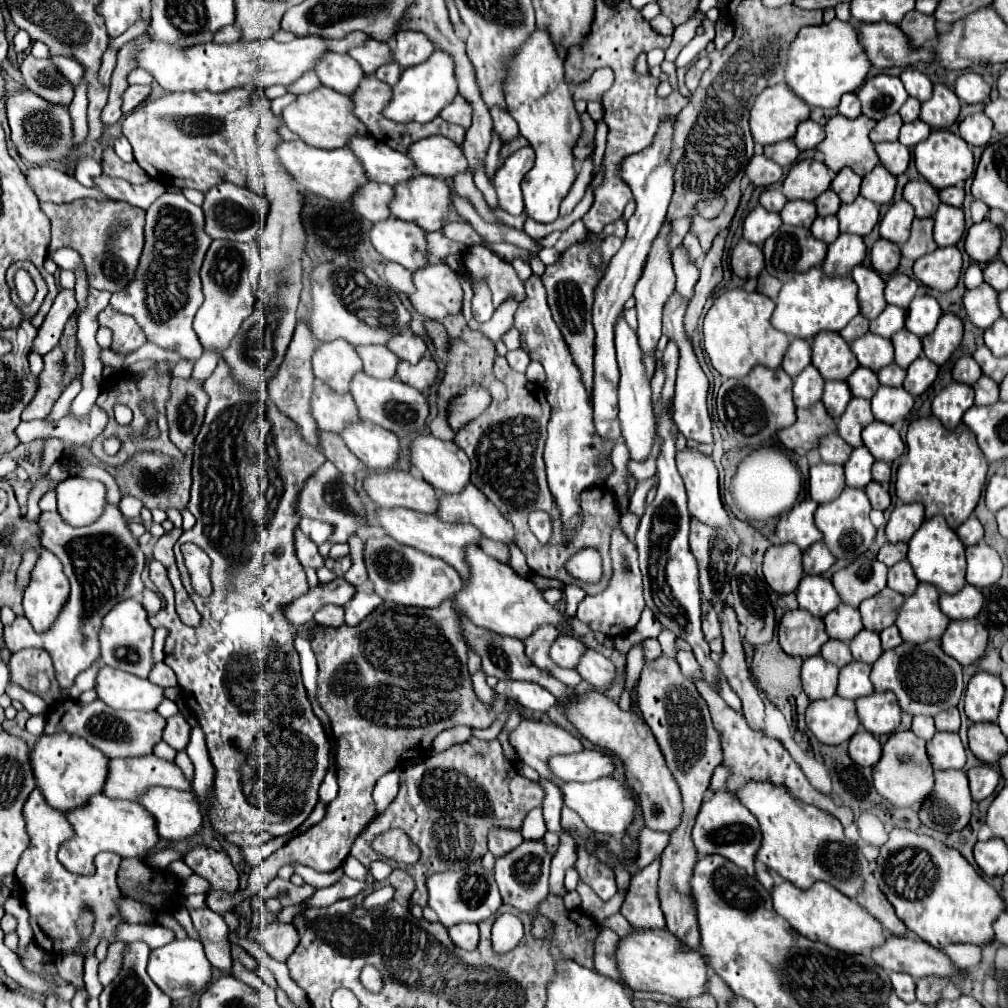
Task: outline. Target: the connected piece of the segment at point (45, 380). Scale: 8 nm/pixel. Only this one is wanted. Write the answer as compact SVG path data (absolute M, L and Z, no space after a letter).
M68 318L62 340L44 356L44 368L38 376L38 392L28 408L22 412L22 420L42 420L50 414L52 404L66 390L66 386L82 372L82 362L76 354L76 322Z

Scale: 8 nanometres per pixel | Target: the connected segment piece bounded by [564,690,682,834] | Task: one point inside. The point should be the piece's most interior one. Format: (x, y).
(598, 718)

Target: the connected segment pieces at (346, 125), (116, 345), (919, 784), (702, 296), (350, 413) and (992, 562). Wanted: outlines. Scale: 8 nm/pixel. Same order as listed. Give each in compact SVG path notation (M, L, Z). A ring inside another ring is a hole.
M326 86L310 92L300 94L290 106L284 108L284 124L296 132L306 144L316 148L344 148L348 146L348 138L352 136L370 136L368 128L352 114L352 98L344 96L336 90L330 90Z
M106 306L104 312L98 314L98 324L112 330L112 346L110 350L122 356L136 352L142 344L146 344L146 336L140 330L138 322L132 316L118 314L112 306Z
M894 732L888 742L884 744L882 758L874 766L874 788L880 796L884 796L890 804L898 808L914 808L918 810L922 800L932 792L934 788L934 776L932 776L932 764L926 754L926 742L918 738L916 734L908 732Z
M722 230L718 232L718 236L714 238L712 242L712 248L708 250L706 258L702 260L702 266L700 266L700 280L694 288L694 296L690 300L690 306L688 306L688 312L686 312L686 332L688 336L692 334L692 330L698 326L698 316L702 314L702 308L710 296L710 292L716 288L716 284L722 280L722 266L720 266L720 260L722 260L722 252L724 252L724 242L726 242L726 236L728 236L728 230Z
M320 384L312 392L312 416L318 428L324 432L340 434L348 422L358 422L358 410L350 394L338 394L326 384Z
M984 542L974 546L964 546L964 548L967 562L966 582L976 588L996 584L1004 568L998 552Z

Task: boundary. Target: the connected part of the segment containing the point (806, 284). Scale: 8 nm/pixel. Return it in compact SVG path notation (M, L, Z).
M818 266L788 280L776 300L772 326L788 336L810 340L818 332L840 332L858 314L858 286L852 278L830 278Z

